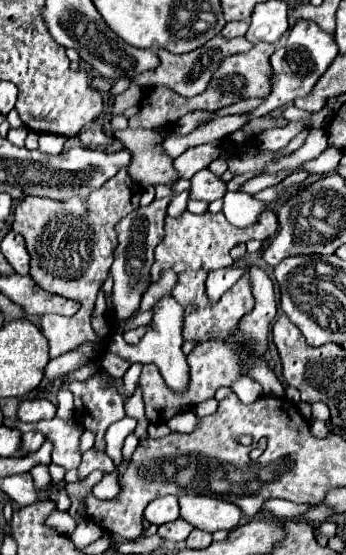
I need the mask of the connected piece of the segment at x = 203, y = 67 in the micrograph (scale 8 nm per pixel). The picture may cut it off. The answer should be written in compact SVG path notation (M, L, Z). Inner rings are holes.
M216 36L214 40L210 40L206 46L202 48L196 48L194 52L190 54L170 54L168 50L158 50L158 56L160 56L160 66L154 70L154 72L144 72L142 76L136 76L134 82L142 88L152 88L152 86L166 86L170 90L174 90L176 94L180 96L186 96L186 98L192 98L192 96L198 96L202 94L206 88L208 88L208 82L212 78L212 74L216 72L218 64L226 58L226 56L232 56L232 54L240 54L240 52L246 52L250 50L252 44L246 40L246 38L234 38L234 40L228 40L224 36Z

